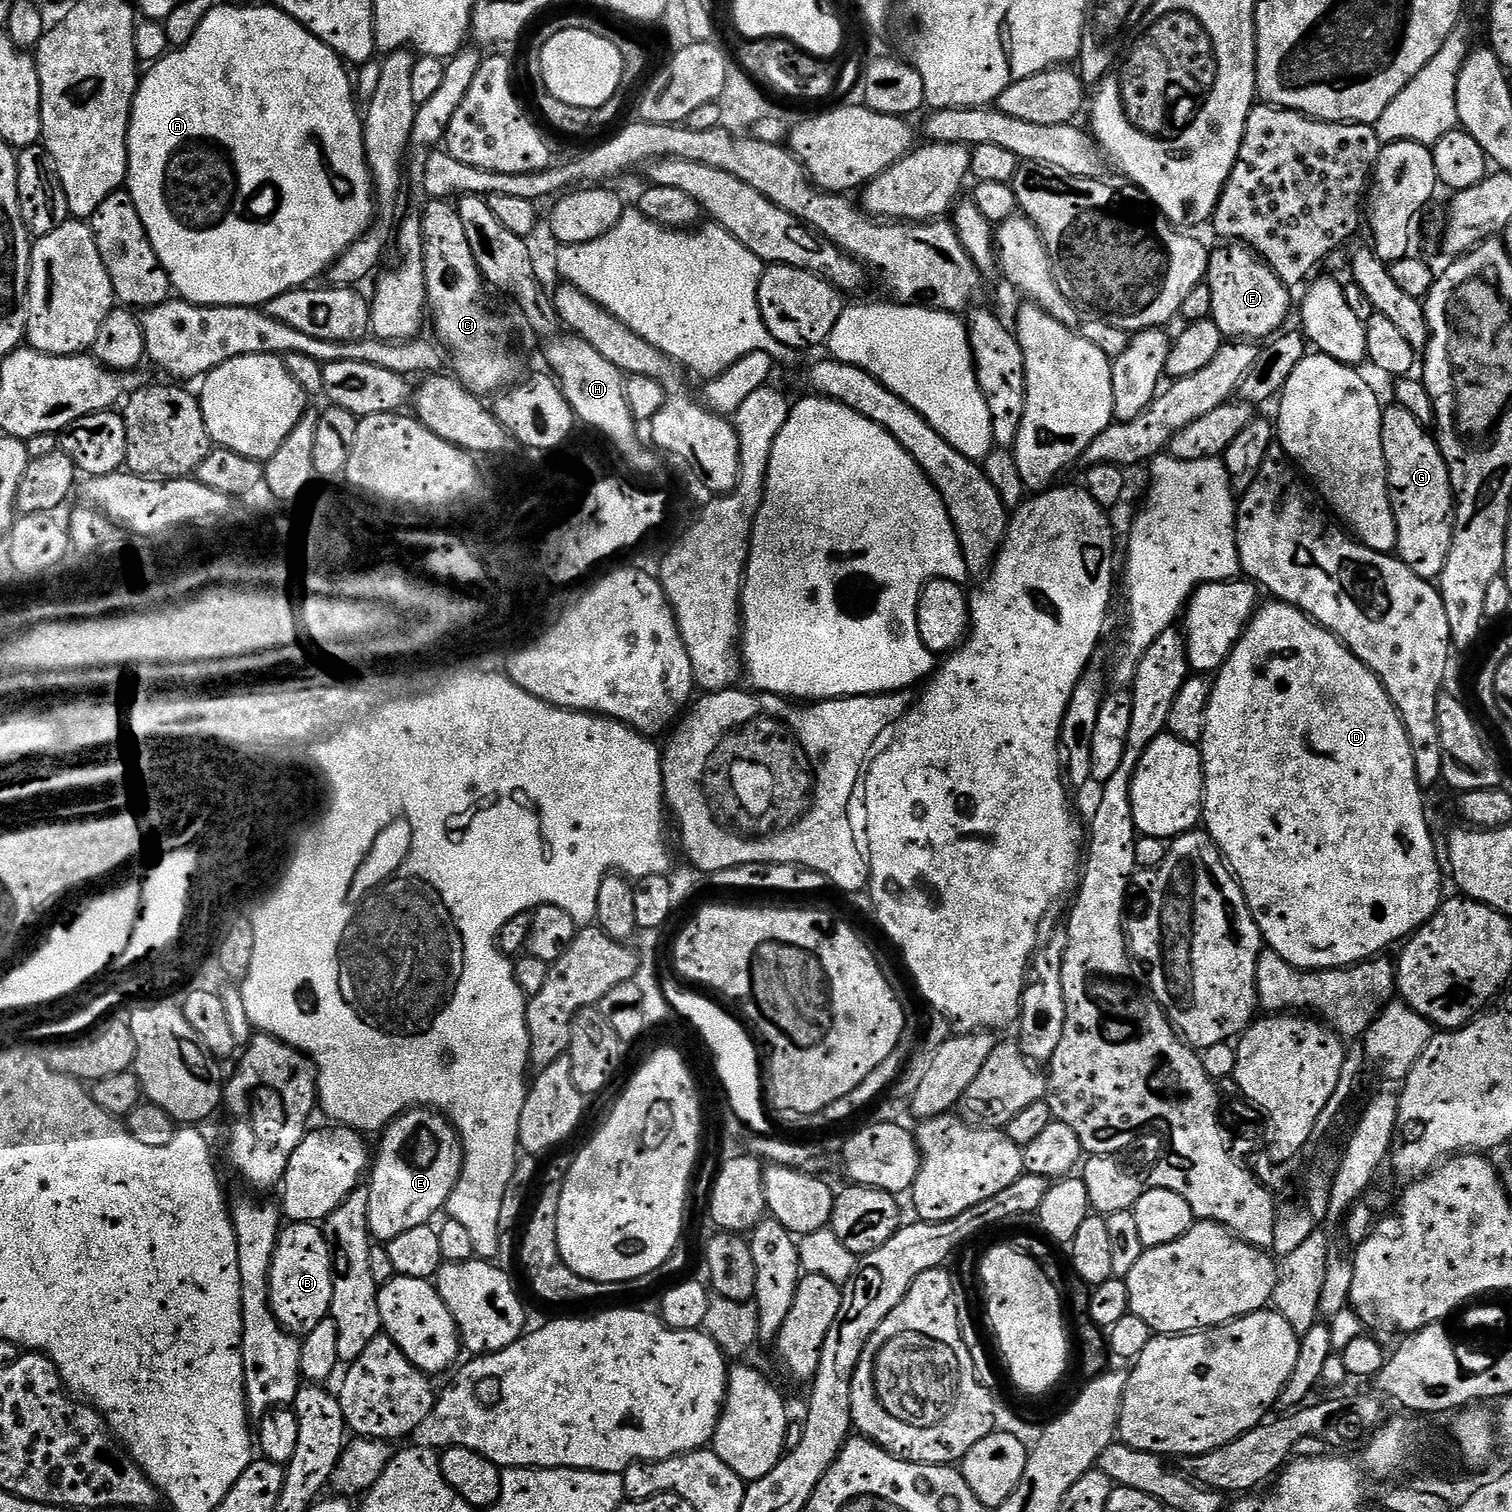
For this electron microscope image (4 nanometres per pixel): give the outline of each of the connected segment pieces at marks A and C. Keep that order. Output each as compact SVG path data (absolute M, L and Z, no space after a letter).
M265 6L265 8L212 8L200 20L200 25L192 32L192 37L185 42L184 48L169 51L161 60L155 61L148 73L143 73L142 79L136 86L136 97L132 103L132 117L128 127L128 178L126 191L132 196L134 206L138 210L138 218L142 218L142 226L150 238L150 246L154 246L154 254L158 254L158 262L166 270L168 281L173 289L183 299L192 304L210 304L213 306L267 306L278 294L286 294L295 288L311 285L319 276L323 277L332 263L336 261L351 244L360 239L374 223L374 189L372 186L372 174L368 170L368 160L364 157L364 125L362 123L361 109L356 109L356 100L352 97L352 80L348 77L349 69L345 61L330 46L323 44L317 36L310 34L294 18L281 12L279 8Z
M442 198L427 201L420 217L424 235L424 273L427 278L427 307L434 316L437 341L454 358L455 379L468 392L488 398L505 391L522 377L522 360L513 354L504 319L487 308L486 281L467 241L461 216L453 203Z

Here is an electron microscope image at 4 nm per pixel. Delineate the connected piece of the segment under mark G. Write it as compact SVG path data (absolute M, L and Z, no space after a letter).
M1399 406L1385 407L1382 418L1382 450L1388 467L1388 493L1392 496L1398 530L1398 558L1418 578L1439 581L1452 545L1454 497L1448 463L1442 458L1433 433Z

